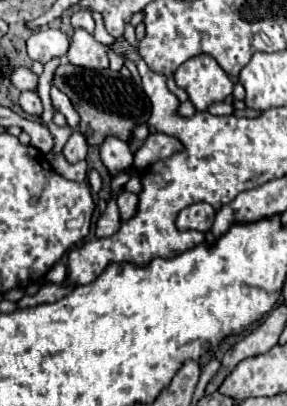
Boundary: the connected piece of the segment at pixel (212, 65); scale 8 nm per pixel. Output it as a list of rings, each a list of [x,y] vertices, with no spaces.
[[[206,53],[182,63],[174,73],[174,81],[178,87],[186,89],[198,111],[206,111],[208,105],[224,101],[224,97],[232,93],[234,85],[218,61]]]

